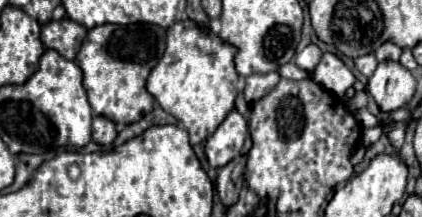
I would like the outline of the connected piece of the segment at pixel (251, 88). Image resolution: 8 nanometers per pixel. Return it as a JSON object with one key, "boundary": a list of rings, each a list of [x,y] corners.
{"boundary":[[[267,73],[267,75],[249,75],[245,81],[245,99],[247,103],[253,103],[257,99],[261,99],[263,95],[267,95],[277,83],[279,83],[279,73]]]}

